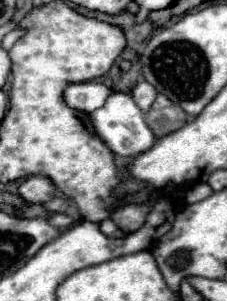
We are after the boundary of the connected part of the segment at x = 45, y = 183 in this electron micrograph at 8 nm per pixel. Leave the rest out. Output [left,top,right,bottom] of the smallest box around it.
[18,176,54,206]

